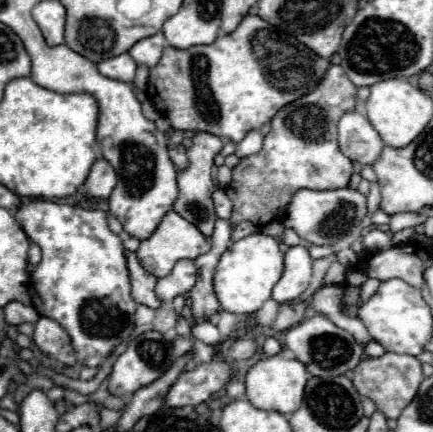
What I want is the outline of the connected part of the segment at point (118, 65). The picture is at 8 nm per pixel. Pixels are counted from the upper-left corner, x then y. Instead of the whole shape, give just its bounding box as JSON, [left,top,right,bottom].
[97,52,135,82]

